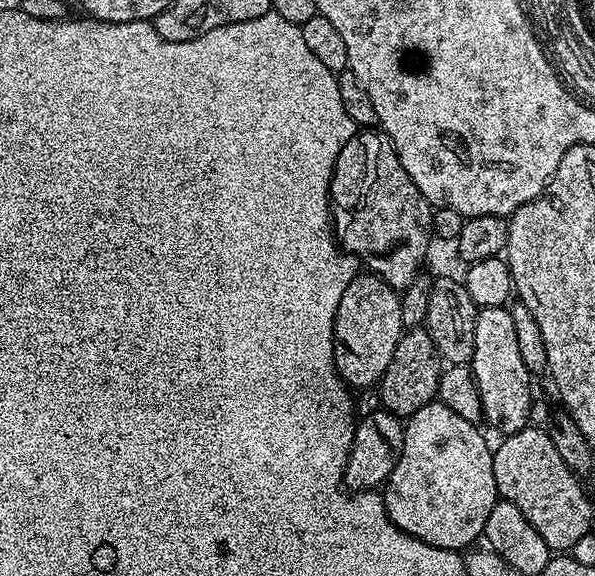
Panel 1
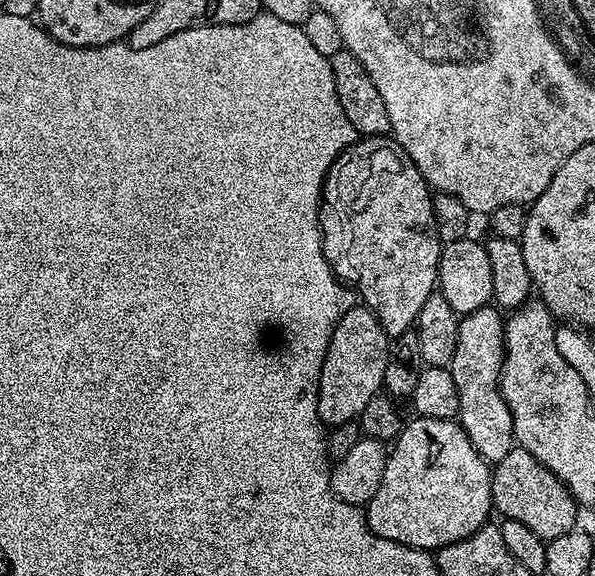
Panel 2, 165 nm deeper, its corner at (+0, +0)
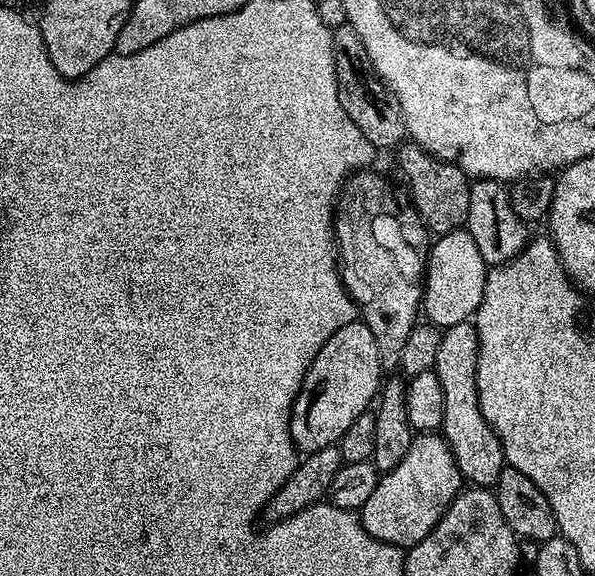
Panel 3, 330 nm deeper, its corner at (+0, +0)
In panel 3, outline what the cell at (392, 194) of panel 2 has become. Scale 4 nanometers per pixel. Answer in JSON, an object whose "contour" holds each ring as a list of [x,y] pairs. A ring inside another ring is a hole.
{"contour":[[[372,170],[357,171],[345,183],[338,197],[338,207],[334,212],[334,239],[338,245],[338,267],[344,291],[355,300],[359,319],[370,326],[370,334],[374,334],[374,342],[378,342],[381,369],[392,374],[400,368],[403,347],[412,328],[418,324],[416,315],[419,317],[422,312],[426,248],[420,244],[412,244],[409,248],[400,245],[400,235],[404,232],[400,220],[382,221],[376,228],[377,248],[368,244],[372,236],[363,228],[360,203],[380,208],[387,196],[387,186]]]}

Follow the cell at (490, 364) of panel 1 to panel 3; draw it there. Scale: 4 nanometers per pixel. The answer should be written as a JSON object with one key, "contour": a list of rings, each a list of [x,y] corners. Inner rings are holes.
{"contour":[[[465,322],[443,329],[434,371],[446,398],[442,435],[454,454],[460,475],[469,485],[488,488],[498,482],[506,461],[498,434],[494,434],[478,406],[476,371],[479,345],[475,323]]]}

